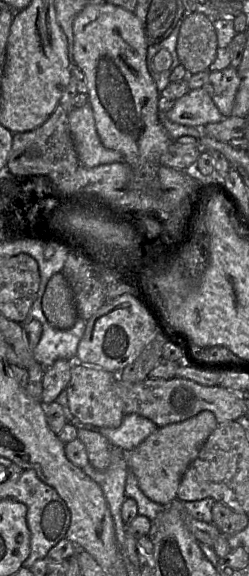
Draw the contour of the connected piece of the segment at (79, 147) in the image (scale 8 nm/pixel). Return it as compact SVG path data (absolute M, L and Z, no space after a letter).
M89 103L69 113L69 126L80 165L93 168L123 162L119 152L107 149L101 143Z

